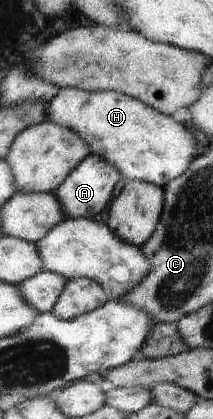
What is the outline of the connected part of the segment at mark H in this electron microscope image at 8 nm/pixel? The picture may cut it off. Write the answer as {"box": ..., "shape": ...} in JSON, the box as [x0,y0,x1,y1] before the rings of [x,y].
{"box":[50,89,195,188],"shape":[[[63,89],[50,103],[51,120],[75,129],[91,145],[93,155],[105,157],[128,181],[145,181],[164,188],[182,176],[192,164],[191,157],[195,157],[195,139],[181,123],[127,94]]]}

